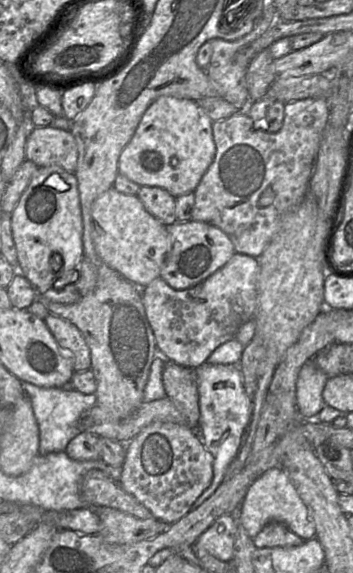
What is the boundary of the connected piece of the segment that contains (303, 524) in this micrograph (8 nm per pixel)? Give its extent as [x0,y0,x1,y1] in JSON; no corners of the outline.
[237,467,316,541]

